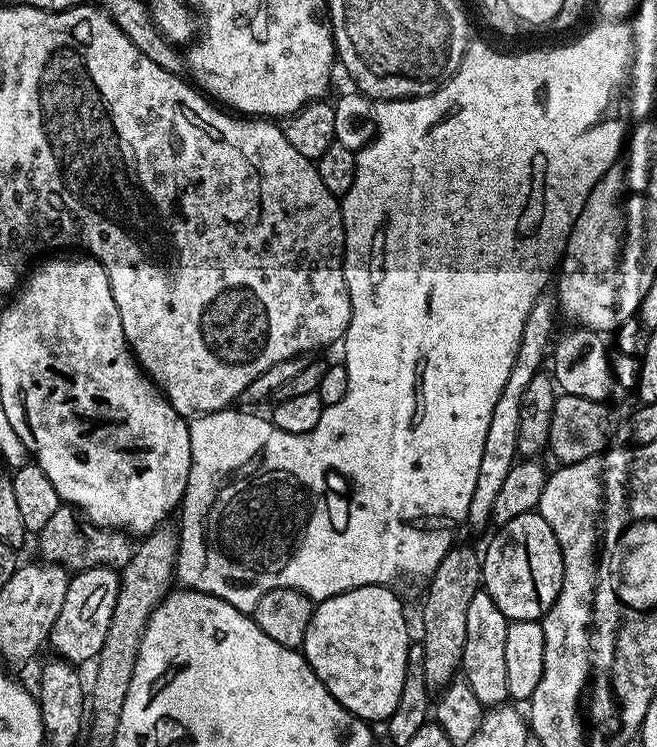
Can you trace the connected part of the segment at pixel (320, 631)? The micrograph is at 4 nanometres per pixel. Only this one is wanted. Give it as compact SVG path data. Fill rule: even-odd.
M375 584L374 586L358 586L354 590L346 590L342 594L338 594L329 600L321 600L313 607L312 617L310 618L310 626L306 630L306 638L304 639L303 653L308 659L308 665L314 670L314 674L318 674L318 678L326 686L326 690L330 690L330 694L337 702L341 704L346 711L354 713L359 720L365 722L373 722L372 720L380 720L387 722L390 714L394 714L394 706L398 706L398 698L402 694L402 682L406 682L406 662L408 661L408 645L410 637L408 637L408 620L404 617L404 604L398 597L392 593L391 587Z

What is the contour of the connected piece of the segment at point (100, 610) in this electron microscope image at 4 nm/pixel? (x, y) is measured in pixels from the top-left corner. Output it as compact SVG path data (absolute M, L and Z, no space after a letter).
M87 568L75 573L66 586L66 598L62 601L62 611L54 621L52 633L48 636L48 644L61 661L83 666L84 663L95 661L96 655L102 650L102 642L106 642L106 630L110 627L110 617L114 614L114 602L118 600L120 573L114 568Z

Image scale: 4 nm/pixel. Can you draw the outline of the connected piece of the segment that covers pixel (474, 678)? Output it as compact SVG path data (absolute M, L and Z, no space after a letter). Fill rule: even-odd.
M481 590L470 598L470 606L466 613L466 646L462 650L462 679L468 683L470 690L474 690L478 702L484 704L485 709L495 708L497 704L503 704L509 699L506 686L506 630L510 621L508 617L498 610L494 598L487 590Z

